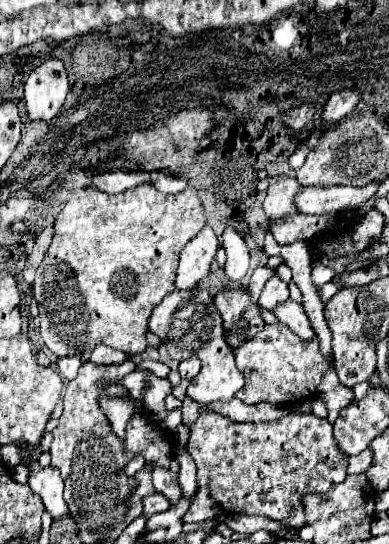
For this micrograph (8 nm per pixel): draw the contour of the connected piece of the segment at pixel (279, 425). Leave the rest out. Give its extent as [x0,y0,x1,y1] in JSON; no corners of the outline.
[188,412,346,528]

